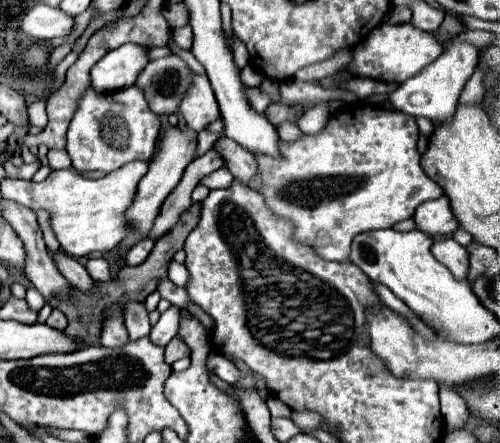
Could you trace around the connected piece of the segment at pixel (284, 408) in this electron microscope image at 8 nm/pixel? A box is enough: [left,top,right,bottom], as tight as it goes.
[267,396,291,418]

